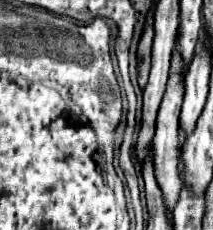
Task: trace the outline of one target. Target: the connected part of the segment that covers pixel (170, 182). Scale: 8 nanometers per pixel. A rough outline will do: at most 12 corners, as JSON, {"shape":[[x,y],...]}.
{"shape":[[175,44],[157,112],[155,170],[169,212],[181,182],[177,128],[183,56]]}

